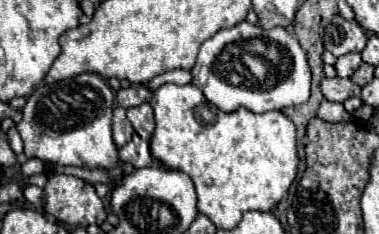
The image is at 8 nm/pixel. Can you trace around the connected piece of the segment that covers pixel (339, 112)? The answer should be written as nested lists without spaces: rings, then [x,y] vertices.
[[[322,101],[318,107],[318,117],[328,121],[328,123],[342,123],[342,121],[352,121],[352,115],[344,109],[342,103],[330,103],[330,101]]]

